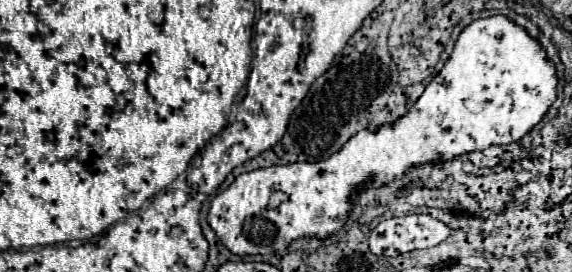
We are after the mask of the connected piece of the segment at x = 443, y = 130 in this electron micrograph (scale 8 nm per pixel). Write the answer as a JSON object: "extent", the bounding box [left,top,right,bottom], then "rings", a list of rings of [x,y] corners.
{"extent":[208,16,556,256],"rings":[[[506,16],[474,20],[462,30],[456,40],[452,58],[444,64],[442,72],[426,86],[424,94],[410,108],[410,114],[390,126],[382,126],[378,132],[358,132],[344,144],[340,152],[332,154],[328,160],[314,164],[296,162],[290,166],[258,168],[236,176],[236,180],[224,192],[212,198],[208,224],[212,226],[220,242],[238,256],[284,250],[292,240],[302,236],[326,238],[344,226],[346,214],[352,210],[348,196],[356,186],[382,186],[388,180],[402,178],[414,164],[448,160],[454,154],[484,150],[492,144],[516,142],[542,120],[554,100],[556,70],[554,64],[546,60],[546,54],[538,48],[538,42],[530,38],[524,28],[512,24]]]}

